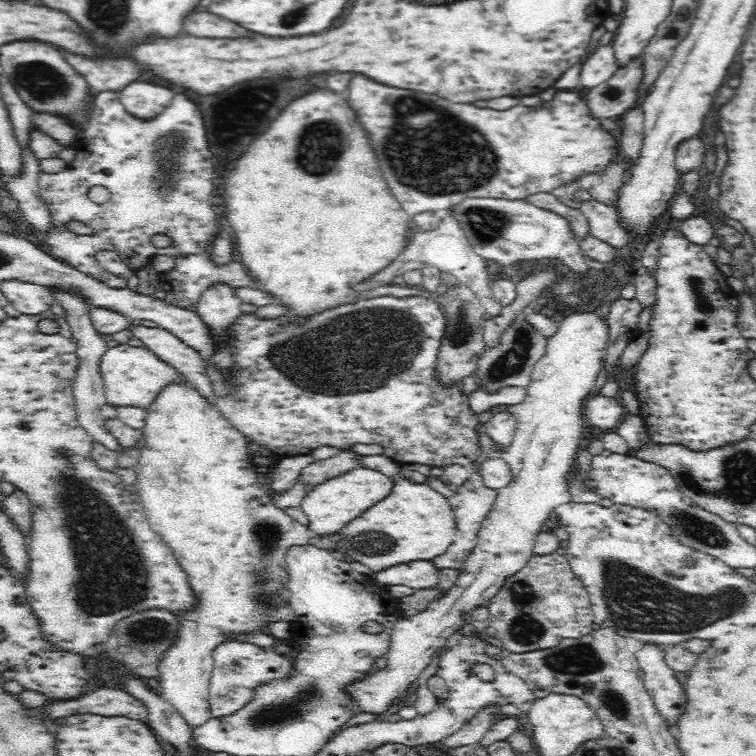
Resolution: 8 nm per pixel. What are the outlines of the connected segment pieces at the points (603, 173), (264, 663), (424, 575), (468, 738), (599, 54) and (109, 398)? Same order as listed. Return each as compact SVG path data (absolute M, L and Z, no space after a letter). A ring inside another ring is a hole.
M610 160L602 170L596 172L586 172L582 174L578 180L580 188L586 189L590 193L590 198L595 202L608 205L612 204L612 199L615 199L615 188L622 184L624 170L620 162Z
M233 639L222 640L212 650L212 666L208 677L208 702L211 715L222 716L240 708L252 694L252 688L258 681L283 675L288 661L276 655L273 648L262 648L254 644Z
M413 560L391 564L375 570L375 580L383 587L392 584L404 584L412 588L422 588L434 584L437 568L428 560Z
M486 708L482 713L469 720L460 730L449 734L435 743L437 750L448 750L457 746L476 746L482 735L491 729L494 724L494 718L489 718L489 714L494 712L494 708Z
M609 45L597 47L590 56L586 56L586 60L580 58L580 62L582 62L582 66L580 66L577 81L579 89L596 86L596 84L608 80L616 72Z
M129 344L112 345L104 349L97 358L97 374L103 386L105 402L112 406L137 406L144 408L159 391L159 388L172 379L182 381L171 366L156 358L156 355L145 347Z

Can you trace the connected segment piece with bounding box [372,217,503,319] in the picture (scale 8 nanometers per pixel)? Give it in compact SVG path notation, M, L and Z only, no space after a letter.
M450 217L440 220L434 230L420 231L412 229L404 248L384 270L372 277L372 280L389 284L394 277L402 275L406 270L422 269L430 266L434 266L440 272L448 272L448 274L455 276L458 281L463 282L479 301L486 318L500 316L503 306L494 298L490 290L490 281L488 273L483 268L482 257L470 248L467 238Z

